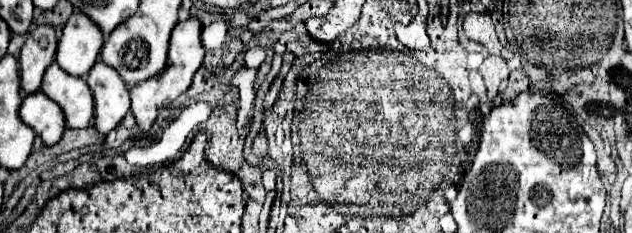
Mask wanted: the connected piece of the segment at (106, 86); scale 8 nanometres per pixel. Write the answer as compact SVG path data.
M98 61L88 73L88 87L94 95L94 127L98 133L110 133L128 113L130 95L126 83L112 67Z

